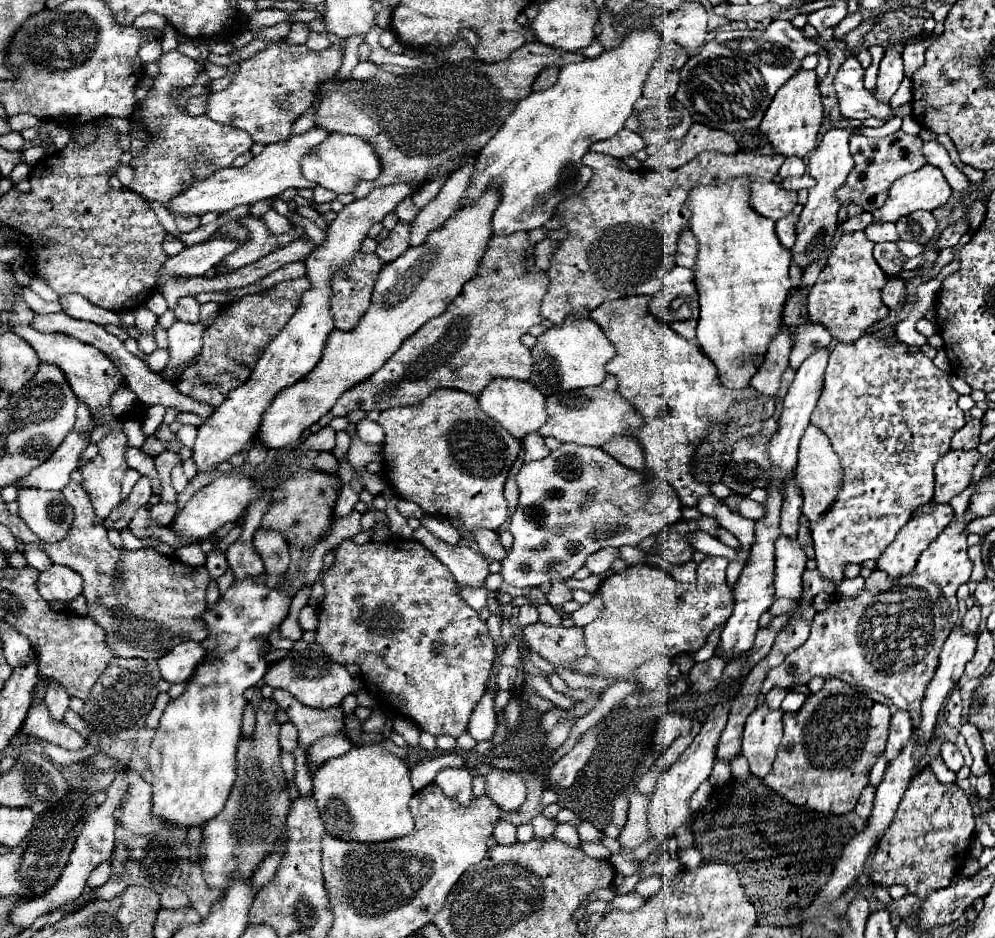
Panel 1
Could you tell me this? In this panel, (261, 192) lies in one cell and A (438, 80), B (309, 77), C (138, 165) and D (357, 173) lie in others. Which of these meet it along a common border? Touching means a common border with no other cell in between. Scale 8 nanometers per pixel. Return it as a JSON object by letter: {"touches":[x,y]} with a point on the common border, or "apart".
{"A":{"touches":[322,127]},"B":{"touches":[277,141]},"C":{"touches":[193,179]},"D":{"touches":[305,155]}}

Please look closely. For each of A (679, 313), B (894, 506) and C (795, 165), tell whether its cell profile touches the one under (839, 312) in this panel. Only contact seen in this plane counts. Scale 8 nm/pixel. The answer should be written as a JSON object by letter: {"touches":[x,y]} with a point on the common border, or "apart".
{"A":"apart","B":{"touches":[852,340]},"C":"apart"}

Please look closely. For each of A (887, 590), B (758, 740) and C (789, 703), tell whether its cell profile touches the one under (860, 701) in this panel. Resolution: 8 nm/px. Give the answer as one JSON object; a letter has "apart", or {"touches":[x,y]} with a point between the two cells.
{"A":{"touches":[834,677]},"B":{"touches":[777,747]},"C":{"touches":[798,708]}}

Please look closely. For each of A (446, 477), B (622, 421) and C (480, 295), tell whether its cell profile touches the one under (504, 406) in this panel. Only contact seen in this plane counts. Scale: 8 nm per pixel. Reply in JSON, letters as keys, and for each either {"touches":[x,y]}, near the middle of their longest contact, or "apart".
{"A":{"touches":[496,420]},"B":{"touches":[547,415]},"C":{"touches":[502,377]}}

